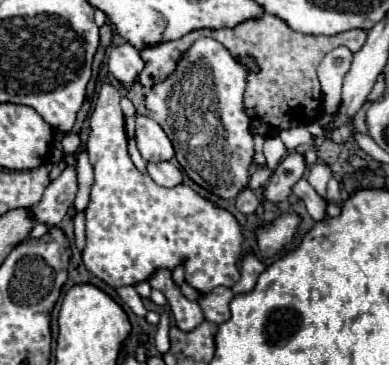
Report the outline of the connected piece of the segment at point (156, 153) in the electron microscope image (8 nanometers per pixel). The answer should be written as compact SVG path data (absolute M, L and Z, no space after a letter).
M137 116L135 142L137 142L137 150L147 162L163 162L173 158L171 140L163 132L163 128L147 116Z

